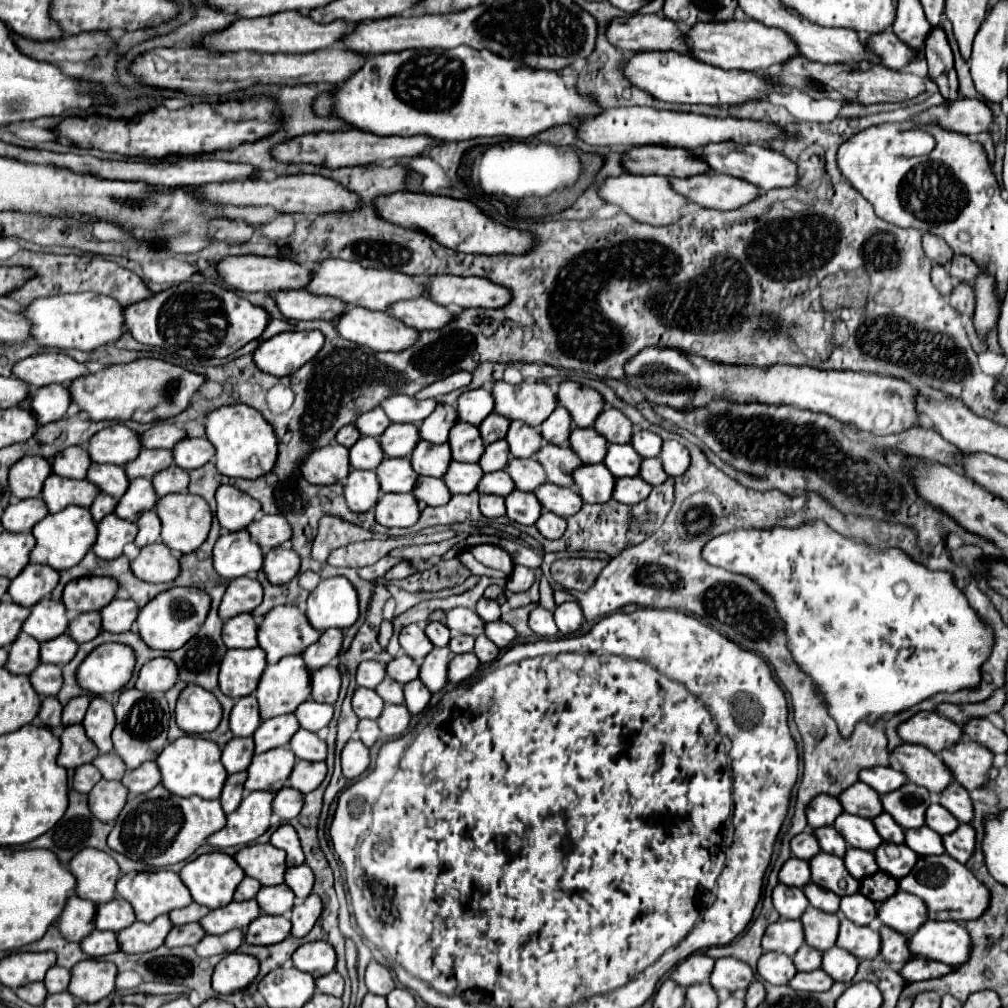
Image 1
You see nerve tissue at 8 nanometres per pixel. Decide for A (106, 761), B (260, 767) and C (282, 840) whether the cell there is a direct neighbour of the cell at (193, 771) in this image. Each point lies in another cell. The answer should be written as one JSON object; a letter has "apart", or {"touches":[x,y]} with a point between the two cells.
{"A":"apart","B":"apart","C":"apart"}

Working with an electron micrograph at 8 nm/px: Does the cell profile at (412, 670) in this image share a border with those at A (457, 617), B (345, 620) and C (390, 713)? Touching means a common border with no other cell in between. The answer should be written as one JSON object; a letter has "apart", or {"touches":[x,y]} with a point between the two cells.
{"A":"apart","B":"apart","C":"apart"}

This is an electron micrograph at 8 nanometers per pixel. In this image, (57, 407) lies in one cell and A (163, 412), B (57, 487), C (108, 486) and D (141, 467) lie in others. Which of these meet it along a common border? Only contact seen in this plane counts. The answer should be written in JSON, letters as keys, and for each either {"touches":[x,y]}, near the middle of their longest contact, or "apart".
{"A":{"touches":[71,394]},"B":"apart","C":"apart","D":"apart"}

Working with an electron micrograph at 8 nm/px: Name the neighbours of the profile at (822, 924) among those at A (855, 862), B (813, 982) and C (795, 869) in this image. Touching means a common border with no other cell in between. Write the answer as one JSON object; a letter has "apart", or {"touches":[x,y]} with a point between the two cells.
{"A":"apart","B":"apart","C":"apart"}

